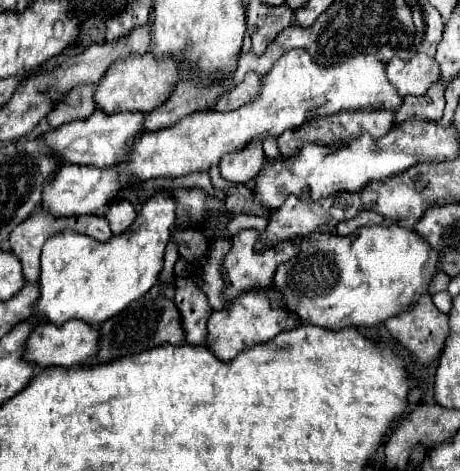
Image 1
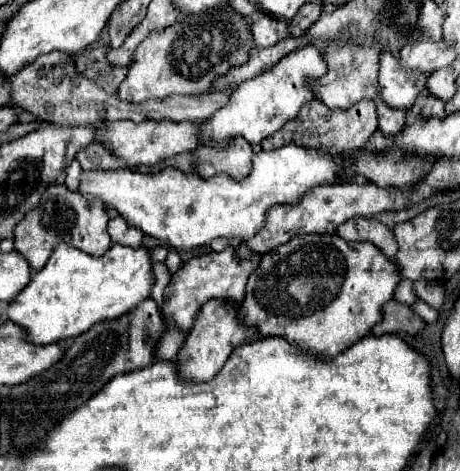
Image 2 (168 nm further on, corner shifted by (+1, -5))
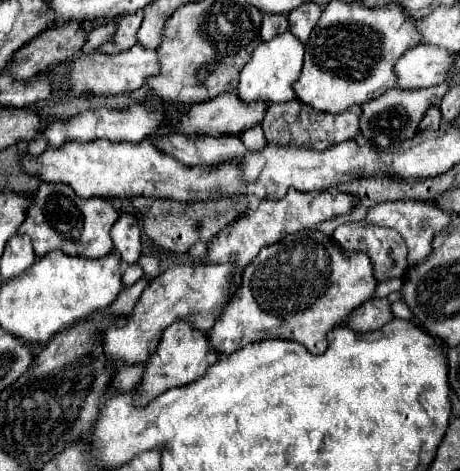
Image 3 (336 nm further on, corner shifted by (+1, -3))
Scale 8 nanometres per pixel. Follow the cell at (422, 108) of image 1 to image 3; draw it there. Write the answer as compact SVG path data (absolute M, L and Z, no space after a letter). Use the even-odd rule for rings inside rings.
M431 106L423 116L423 120L419 122L419 130L423 132L427 128L439 128L439 126L441 126L441 110L437 106Z

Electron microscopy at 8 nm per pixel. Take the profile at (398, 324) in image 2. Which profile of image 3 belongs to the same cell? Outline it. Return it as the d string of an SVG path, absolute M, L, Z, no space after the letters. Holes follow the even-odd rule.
M371 298L363 306L359 306L345 324L355 332L373 332L389 324L393 318L395 316L387 298Z

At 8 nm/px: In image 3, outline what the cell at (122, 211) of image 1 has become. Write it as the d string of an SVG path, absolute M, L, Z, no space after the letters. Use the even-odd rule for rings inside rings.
M121 212L117 224L111 228L111 240L123 262L133 264L141 256L141 226L137 216Z

